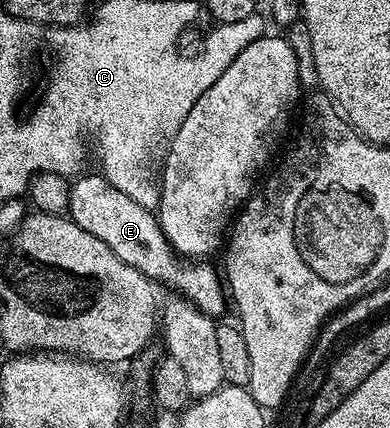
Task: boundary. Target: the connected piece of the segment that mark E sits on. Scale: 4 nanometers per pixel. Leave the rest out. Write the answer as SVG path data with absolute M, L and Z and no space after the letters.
M78 175L69 189L69 219L87 230L87 234L95 234L99 242L107 242L107 246L127 262L127 266L135 266L135 270L142 272L149 281L177 288L176 295L180 299L191 301L203 314L221 318L225 304L227 308L227 288L222 273L218 269L216 272L209 262L178 256L163 234L161 221L150 209L139 206L135 198L127 198L123 190L115 190L104 176L85 175Z

